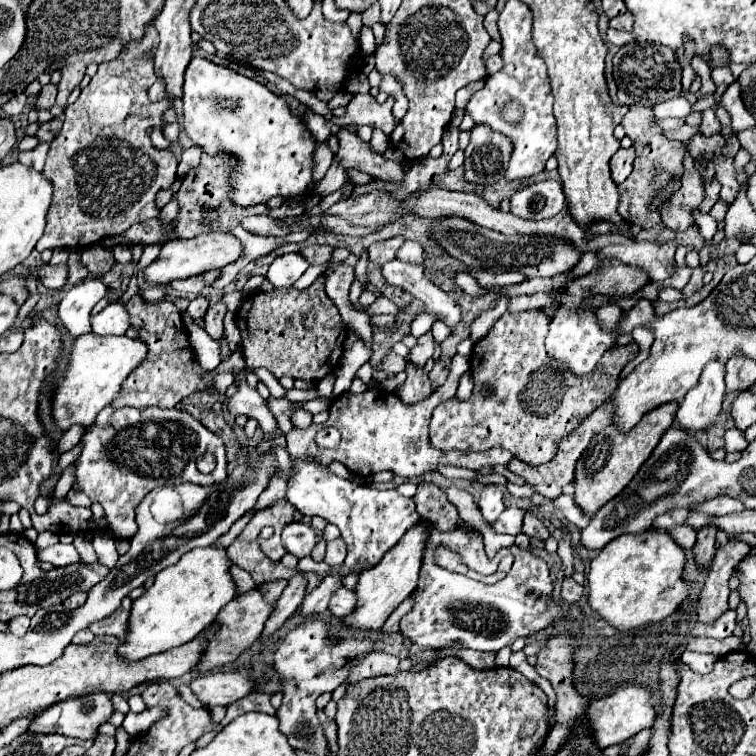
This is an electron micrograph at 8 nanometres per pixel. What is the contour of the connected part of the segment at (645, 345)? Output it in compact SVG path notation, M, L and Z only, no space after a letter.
M636 329L632 337L634 337L634 341L640 345L640 351L638 351L638 355L636 355L636 357L622 369L620 379L628 377L630 369L636 369L642 361L648 359L648 355L650 355L650 345L652 345L652 341L654 341L654 333L650 333L650 329Z

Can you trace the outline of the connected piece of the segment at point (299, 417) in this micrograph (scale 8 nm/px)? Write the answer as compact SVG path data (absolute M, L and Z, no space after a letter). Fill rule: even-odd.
M298 409L298 411L294 411L294 415L292 415L292 423L294 423L296 429L308 429L310 423L312 423L312 413L308 413L308 411L304 411L304 409Z

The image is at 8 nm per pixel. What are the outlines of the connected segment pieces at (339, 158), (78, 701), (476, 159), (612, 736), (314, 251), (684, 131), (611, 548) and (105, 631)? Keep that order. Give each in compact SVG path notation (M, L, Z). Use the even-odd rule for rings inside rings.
M346 129L338 131L338 153L334 153L334 161L346 171L356 169L388 183L402 183L406 177L400 163L386 161L382 155L374 153L368 143Z
M108 693L76 697L38 713L28 727L28 733L60 733L68 737L94 739L98 725L108 721L112 711Z
M476 125L472 129L470 145L466 147L464 161L466 181L488 185L502 179L512 149L514 145L506 135L492 131L488 125Z
M630 685L620 687L616 693L596 699L590 705L590 725L594 725L594 735L598 737L598 745L604 749L616 743L626 741L626 737L632 737L634 733L652 727L656 719L656 705L652 699L652 691L646 685Z
M324 243L324 245L306 245L302 247L300 254L309 262L310 265L326 265L332 259L334 247Z
M684 124L684 127L676 129L676 131L664 131L664 136L668 137L670 140L682 141L682 143L687 142L692 136L698 135L700 129L698 127L692 127Z
M646 529L644 533L628 533L616 537L590 563L590 607L600 613L616 629L634 629L656 623L674 613L688 597L688 591L672 589L682 579L686 549L664 529Z
M125 597L122 600L122 609L118 609L118 613L114 613L114 617L92 623L89 629L98 637L100 635L112 635L112 637L124 639L128 633L130 609L132 609L132 601L130 601L130 597Z

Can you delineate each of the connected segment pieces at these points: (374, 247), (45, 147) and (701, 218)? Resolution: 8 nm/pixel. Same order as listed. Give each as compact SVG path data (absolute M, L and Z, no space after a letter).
M396 235L396 237L390 237L390 239L384 239L384 241L378 241L378 243L372 243L368 247L368 257L372 261L376 261L378 265L384 265L386 261L392 261L398 253L398 249L402 247L406 239L402 235Z
M40 141L36 149L22 151L22 153L18 155L18 161L24 163L24 165L28 165L28 167L34 167L34 169L40 169L40 171L42 171L48 151L50 151L50 141Z
M698 208L694 209L693 217L696 224L699 226L700 234L710 240L717 232L717 222L710 215L703 215Z

